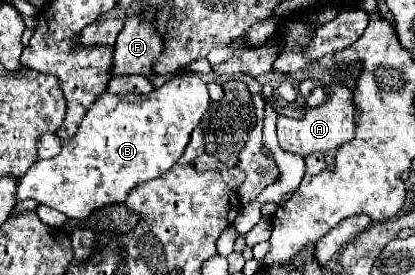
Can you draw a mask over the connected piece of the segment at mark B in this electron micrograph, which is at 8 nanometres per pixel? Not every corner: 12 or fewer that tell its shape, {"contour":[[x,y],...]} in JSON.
{"contour":[[199,74],[105,92],[17,202],[87,218],[181,158]]}

